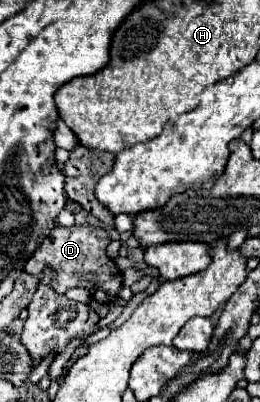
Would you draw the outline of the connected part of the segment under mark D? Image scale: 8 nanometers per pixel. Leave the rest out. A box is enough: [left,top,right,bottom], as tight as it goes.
[25,224,123,302]

